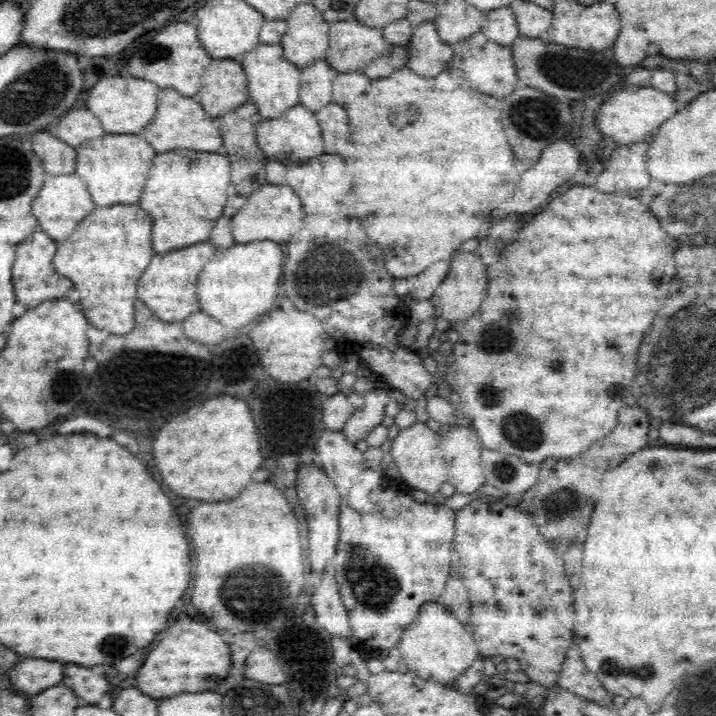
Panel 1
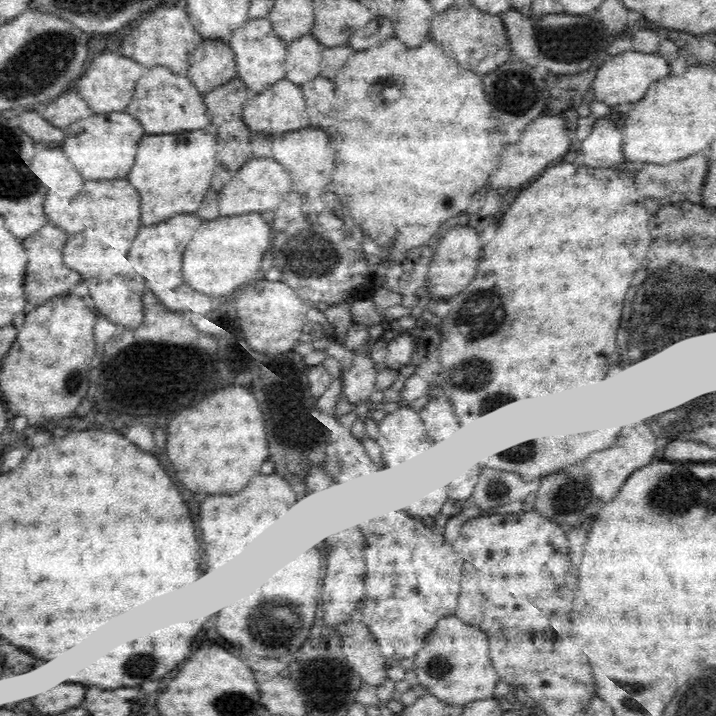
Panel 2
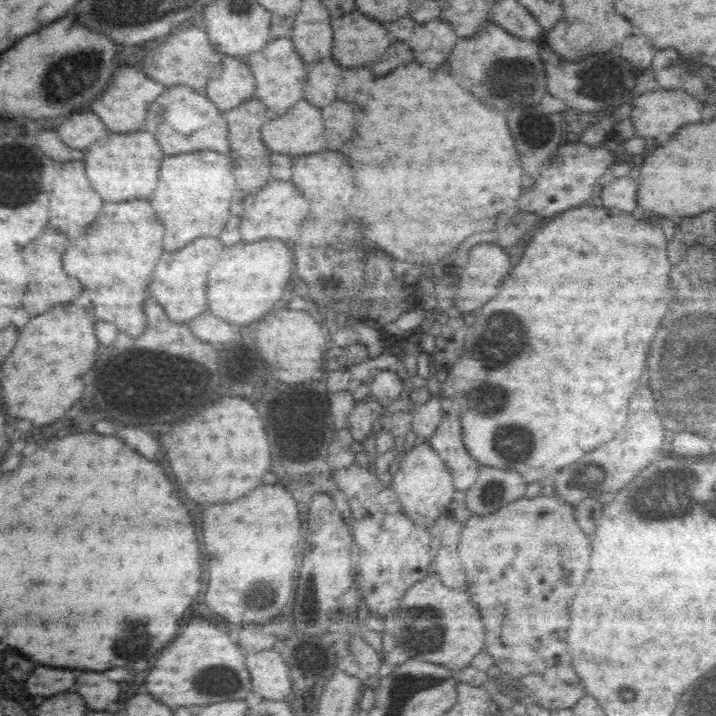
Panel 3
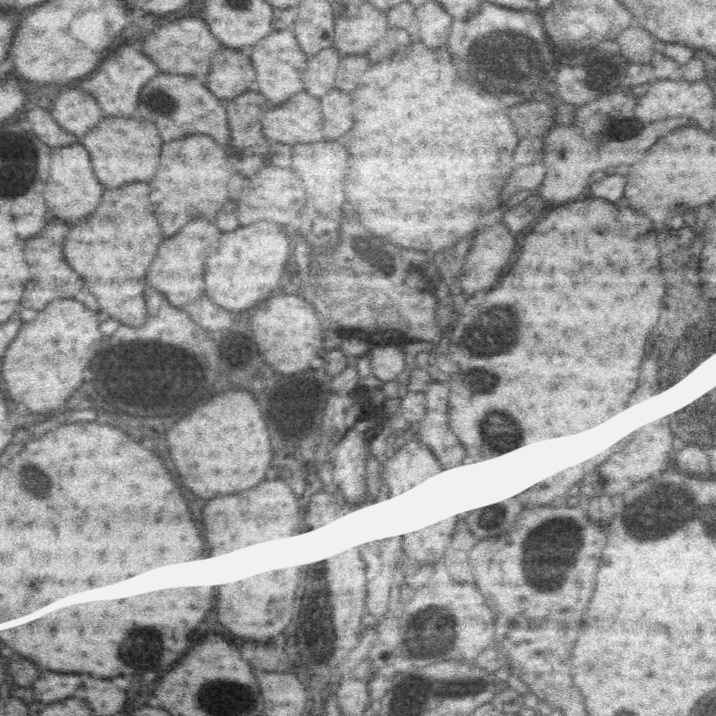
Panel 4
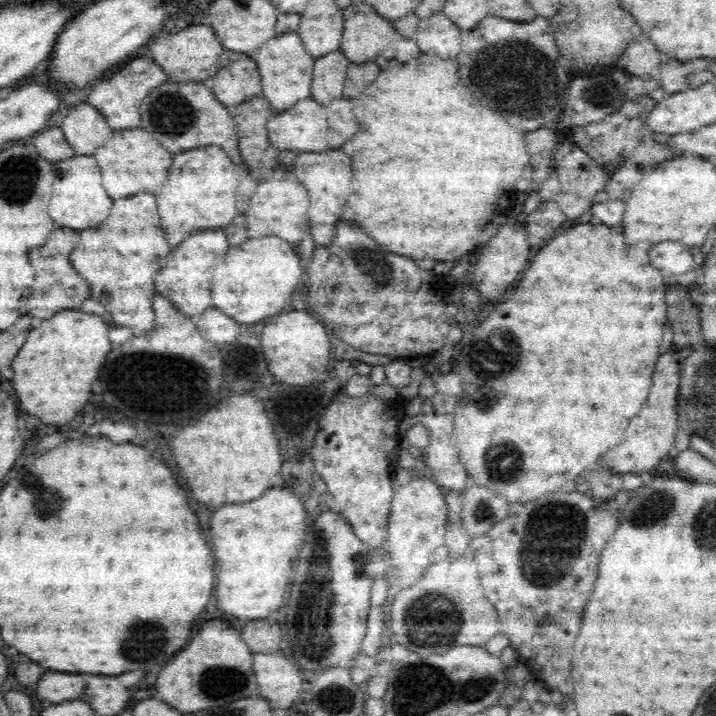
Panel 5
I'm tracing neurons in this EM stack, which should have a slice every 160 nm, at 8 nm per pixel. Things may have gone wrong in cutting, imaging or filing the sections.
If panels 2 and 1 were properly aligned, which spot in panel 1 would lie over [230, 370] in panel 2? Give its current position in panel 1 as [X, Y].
[227, 381]

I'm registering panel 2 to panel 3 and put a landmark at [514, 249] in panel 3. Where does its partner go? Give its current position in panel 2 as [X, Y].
[497, 224]

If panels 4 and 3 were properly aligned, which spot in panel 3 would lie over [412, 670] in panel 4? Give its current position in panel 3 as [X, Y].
[409, 662]

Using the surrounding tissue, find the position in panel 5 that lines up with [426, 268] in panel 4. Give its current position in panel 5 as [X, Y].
[430, 279]

